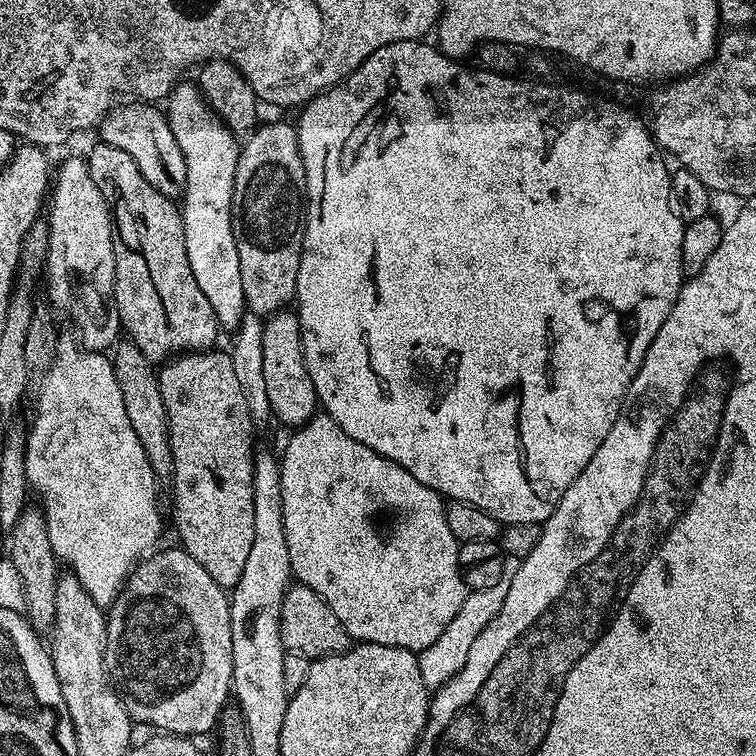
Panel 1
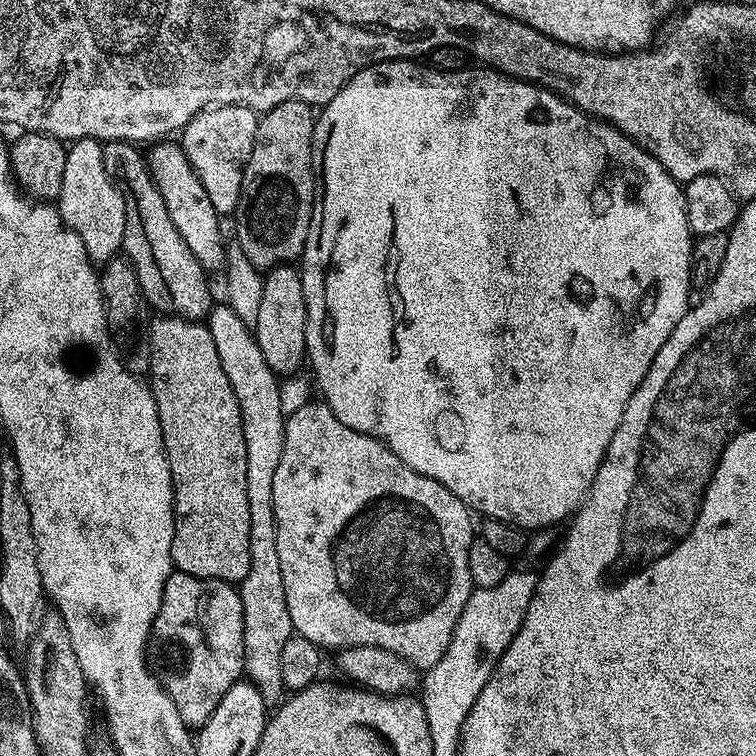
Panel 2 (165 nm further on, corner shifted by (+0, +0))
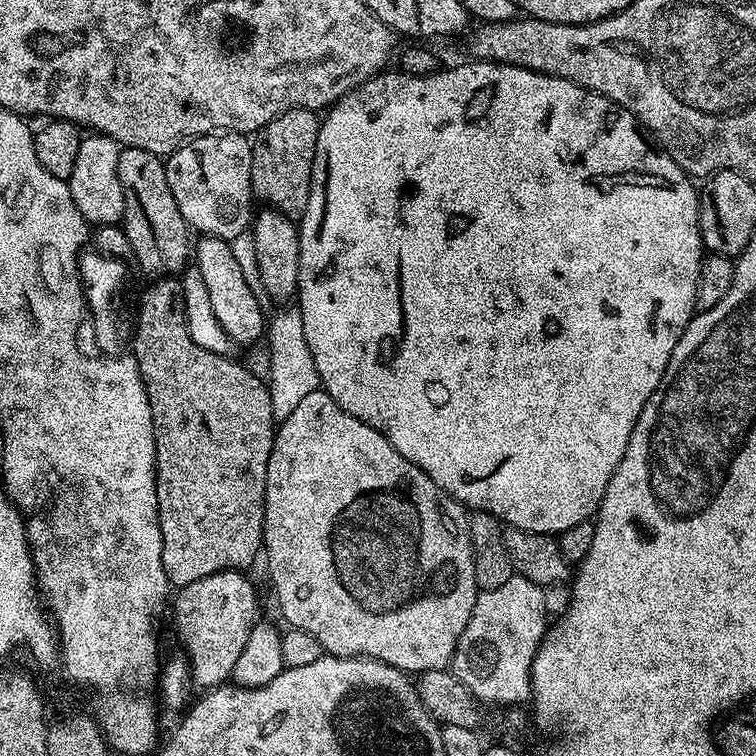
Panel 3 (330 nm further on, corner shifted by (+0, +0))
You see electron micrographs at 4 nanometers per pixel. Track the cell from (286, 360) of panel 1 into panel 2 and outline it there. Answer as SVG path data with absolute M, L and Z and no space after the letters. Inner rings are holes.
M280 264L277 268L267 269L263 273L264 289L262 302L258 310L258 318L254 325L254 335L262 355L266 358L266 366L274 370L277 377L287 378L301 371L300 363L306 360L306 298L300 281L300 269L292 264Z

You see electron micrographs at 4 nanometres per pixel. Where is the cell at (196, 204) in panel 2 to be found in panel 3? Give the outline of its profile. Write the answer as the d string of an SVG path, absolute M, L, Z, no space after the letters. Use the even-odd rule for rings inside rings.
M201 235L194 244L194 267L200 271L206 281L206 290L210 293L210 303L214 309L214 318L222 322L222 330L232 340L233 345L252 344L266 332L266 315L260 309L261 297L246 282L238 261L234 259L232 245L222 238Z

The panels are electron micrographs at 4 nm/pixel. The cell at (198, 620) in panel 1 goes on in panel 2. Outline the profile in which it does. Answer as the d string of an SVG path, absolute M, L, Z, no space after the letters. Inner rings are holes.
M173 571L152 620L150 667L166 694L174 698L174 706L178 706L178 714L182 714L182 722L189 726L206 723L210 714L214 714L214 706L222 702L222 694L226 694L226 690L230 690L244 672L244 623L239 591L225 580L203 580Z

